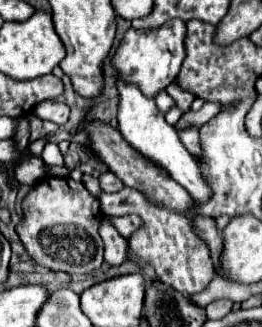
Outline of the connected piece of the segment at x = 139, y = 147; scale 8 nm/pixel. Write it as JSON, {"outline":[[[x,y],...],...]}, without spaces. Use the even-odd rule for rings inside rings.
{"outline":[[[118,85],[118,91],[120,91],[120,109],[118,109],[118,123],[120,123],[120,127],[118,129],[120,129],[122,137],[136,151],[140,151],[144,157],[148,157],[154,163],[162,165],[168,171],[168,175],[174,181],[178,181],[198,203],[204,203],[210,197],[210,189],[204,183],[204,179],[200,179],[198,161],[182,145],[176,129],[166,123],[164,115],[156,109],[156,103],[152,99],[144,97],[140,93],[140,89],[136,89],[134,85]]]}

